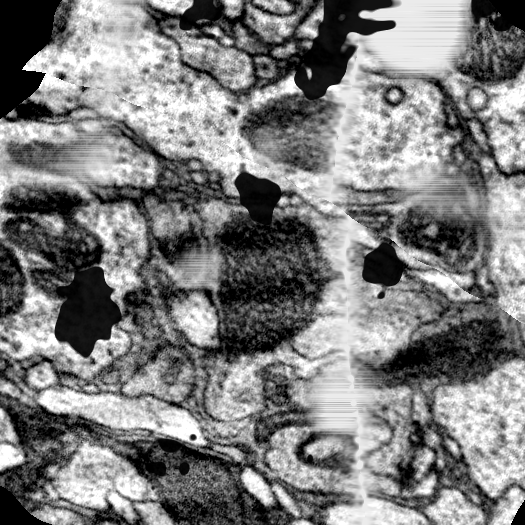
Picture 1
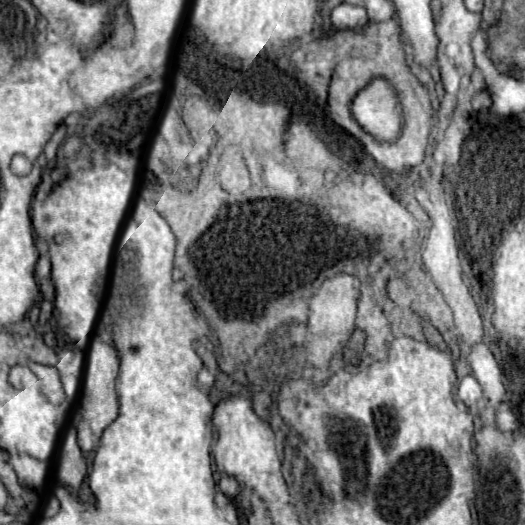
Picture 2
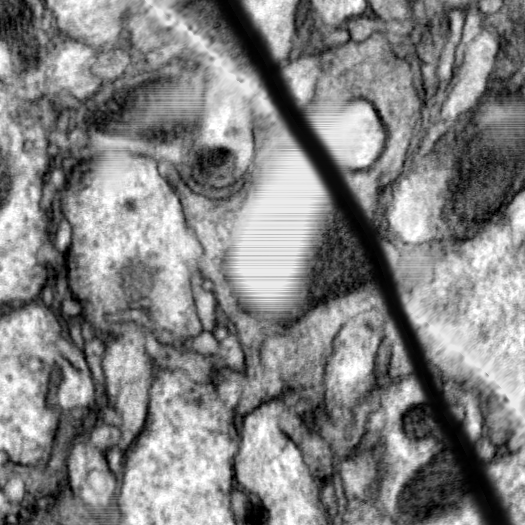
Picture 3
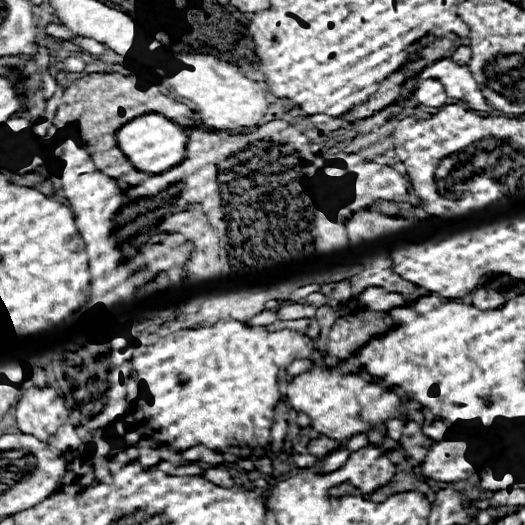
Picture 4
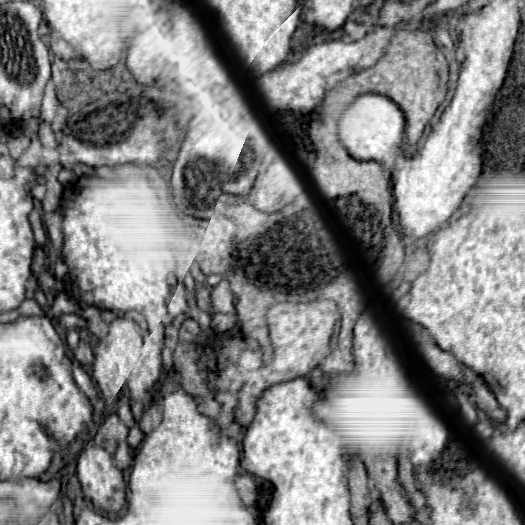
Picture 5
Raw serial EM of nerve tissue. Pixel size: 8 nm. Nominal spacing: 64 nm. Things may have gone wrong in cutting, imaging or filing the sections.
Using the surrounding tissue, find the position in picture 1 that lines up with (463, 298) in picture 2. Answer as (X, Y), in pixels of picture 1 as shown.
(127, 421)

